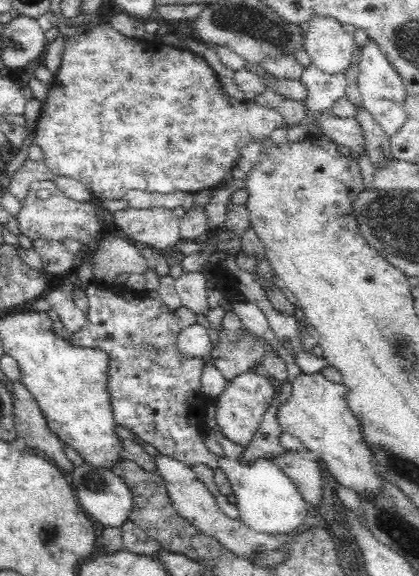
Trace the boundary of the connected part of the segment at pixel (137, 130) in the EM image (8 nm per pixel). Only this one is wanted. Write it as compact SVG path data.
M103 22L99 26L94 26L87 34L68 37L61 68L50 83L49 95L42 102L41 118L34 128L34 144L41 149L44 157L42 161L46 168L55 174L55 177L65 176L81 182L92 192L93 197L99 200L119 200L132 190L169 194L177 191L193 193L203 189L214 189L230 171L236 168L242 155L241 151L249 143L252 141L267 142L270 140L271 134L282 126L286 125L277 110L269 110L269 108L263 108L263 106L250 101L241 103L241 101L226 94L216 72L203 57L186 48L165 44L156 37L123 36L110 23Z

